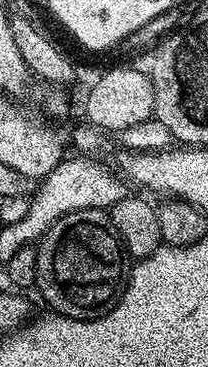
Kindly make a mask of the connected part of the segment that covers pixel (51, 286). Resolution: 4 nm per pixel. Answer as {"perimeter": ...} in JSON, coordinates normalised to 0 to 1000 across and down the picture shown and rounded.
{"perimeter":[[[389,572],[317,583],[231,621],[173,678],[173,790],[202,798],[255,853],[332,866],[476,866],[563,828],[606,782],[615,714],[514,575]]]}

